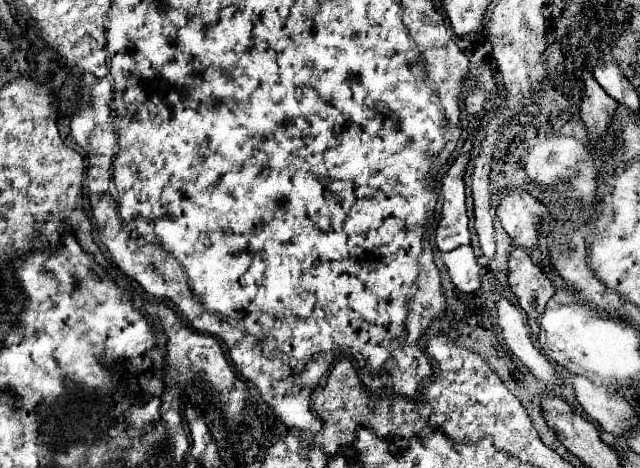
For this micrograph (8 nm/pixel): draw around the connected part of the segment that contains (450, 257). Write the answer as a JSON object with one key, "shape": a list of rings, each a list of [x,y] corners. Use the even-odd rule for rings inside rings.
{"shape":[[[470,245],[442,253],[442,259],[444,259],[448,273],[450,273],[454,285],[459,291],[473,293],[480,288],[482,285],[480,267],[478,267],[478,259],[476,259]]]}

